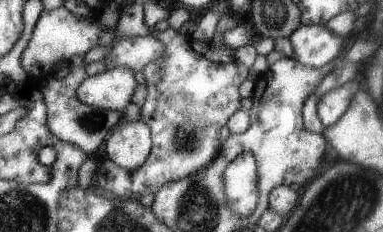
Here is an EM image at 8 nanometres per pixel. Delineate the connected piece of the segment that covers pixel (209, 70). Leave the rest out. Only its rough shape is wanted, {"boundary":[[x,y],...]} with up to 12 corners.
{"boundary":[[174,29],[140,72],[138,169],[99,160],[96,187],[156,193],[214,162],[248,71]]}

